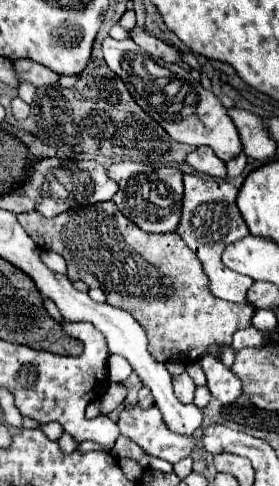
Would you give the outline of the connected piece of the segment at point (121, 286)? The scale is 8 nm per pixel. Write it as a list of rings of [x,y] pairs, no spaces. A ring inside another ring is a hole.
[[[113,200],[67,210],[57,214],[55,218],[45,218],[39,212],[17,214],[19,224],[25,232],[35,240],[41,250],[53,250],[61,254],[67,262],[67,276],[71,282],[83,280],[89,288],[105,290],[107,304],[127,310],[147,332],[149,338],[149,352],[155,360],[169,362],[177,360],[183,364],[191,364],[201,360],[205,354],[219,358],[225,346],[231,346],[231,338],[235,330],[251,326],[251,318],[255,308],[251,304],[235,304],[221,298],[215,298],[209,290],[209,278],[203,272],[203,266],[195,252],[177,236],[173,234],[149,234],[127,220]]]

